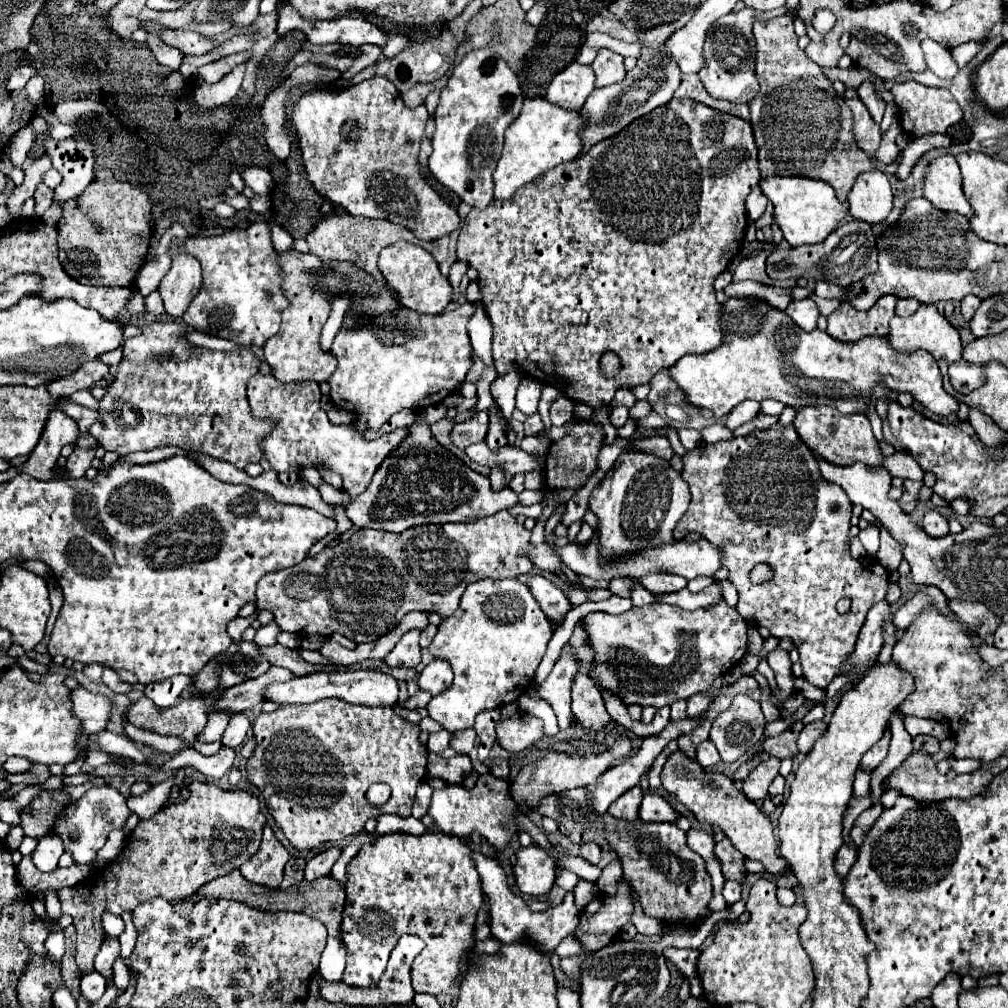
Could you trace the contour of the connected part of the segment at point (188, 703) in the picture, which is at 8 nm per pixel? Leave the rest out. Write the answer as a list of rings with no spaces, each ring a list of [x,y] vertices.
[[[189,694],[189,696],[181,698],[175,706],[165,708],[165,710],[159,710],[149,698],[141,698],[141,700],[137,700],[135,704],[131,704],[127,708],[125,718],[127,718],[127,722],[131,722],[137,728],[153,730],[153,732],[163,734],[163,736],[175,736],[175,738],[185,740],[187,746],[193,746],[197,742],[197,736],[203,732],[203,728],[207,724],[209,712],[211,712],[211,702],[209,702],[207,696],[203,696],[203,694]]]

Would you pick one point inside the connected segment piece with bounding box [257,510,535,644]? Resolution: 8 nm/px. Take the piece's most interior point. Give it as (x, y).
(361, 588)

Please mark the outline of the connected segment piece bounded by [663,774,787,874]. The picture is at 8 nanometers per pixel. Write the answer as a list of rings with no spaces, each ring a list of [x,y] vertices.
[[[725,774],[719,780],[719,786],[713,786],[713,788],[701,786],[703,778],[707,778],[707,776],[697,776],[695,780],[669,780],[669,776],[667,776],[667,786],[663,784],[663,788],[677,802],[687,806],[695,814],[699,824],[717,826],[745,858],[761,862],[765,866],[765,872],[771,872],[771,874],[783,872],[783,868],[787,868],[787,860],[783,860],[777,854],[777,842],[773,838],[773,826],[771,826],[767,814],[763,810],[759,810],[755,802],[747,800],[743,796],[743,792],[735,786],[735,782],[729,780]]]

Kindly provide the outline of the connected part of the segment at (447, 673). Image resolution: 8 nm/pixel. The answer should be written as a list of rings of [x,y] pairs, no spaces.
[[[437,658],[431,664],[427,664],[425,670],[419,674],[419,688],[437,696],[439,692],[451,686],[451,680],[453,680],[451,664],[447,664],[447,660]]]

